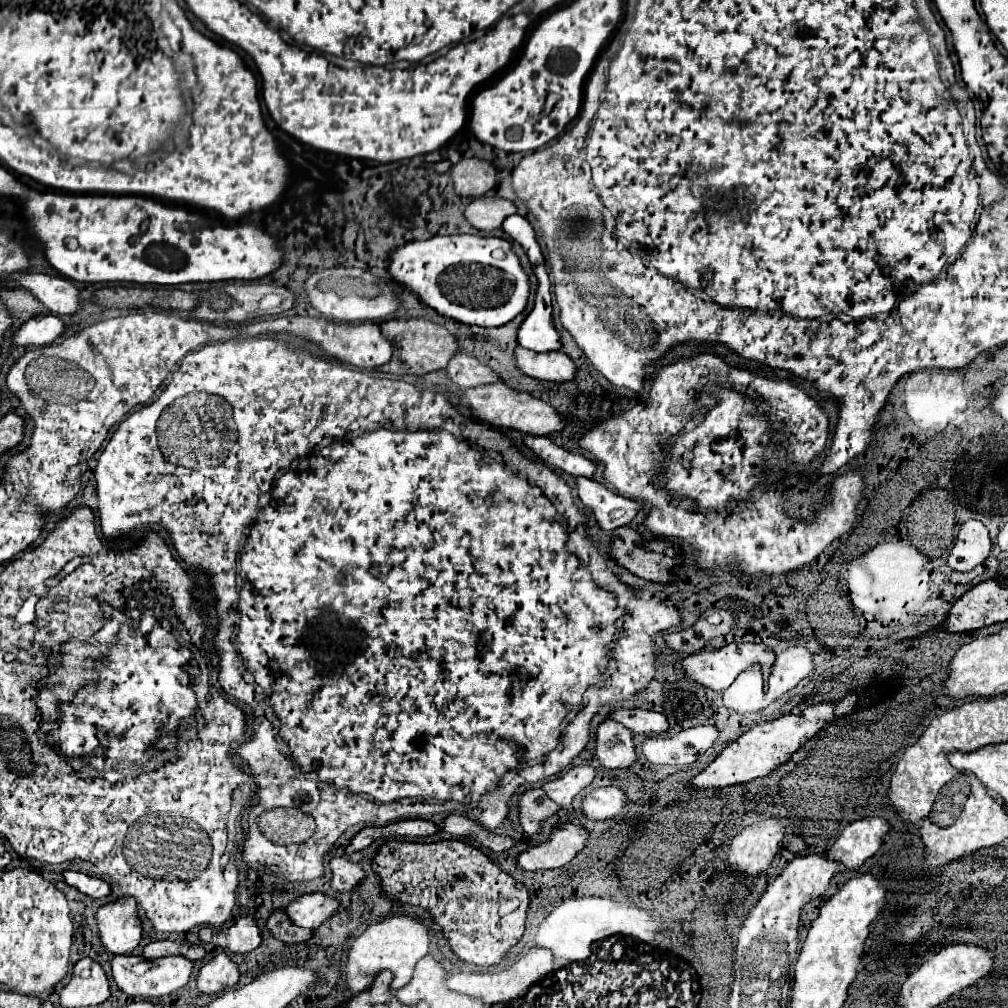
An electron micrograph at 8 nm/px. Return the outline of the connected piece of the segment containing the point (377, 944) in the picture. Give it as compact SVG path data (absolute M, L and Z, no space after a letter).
M407 915L385 917L381 923L369 925L367 931L363 931L359 937L351 941L345 965L345 987L351 993L359 993L371 985L375 973L389 969L393 973L391 989L403 989L411 981L419 957L425 957L427 953L429 953L429 935L423 923Z

